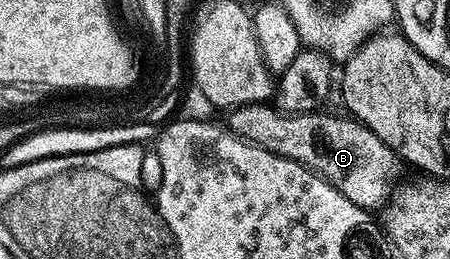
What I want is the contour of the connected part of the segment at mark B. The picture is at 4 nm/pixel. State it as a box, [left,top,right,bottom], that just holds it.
[228,103,404,210]

